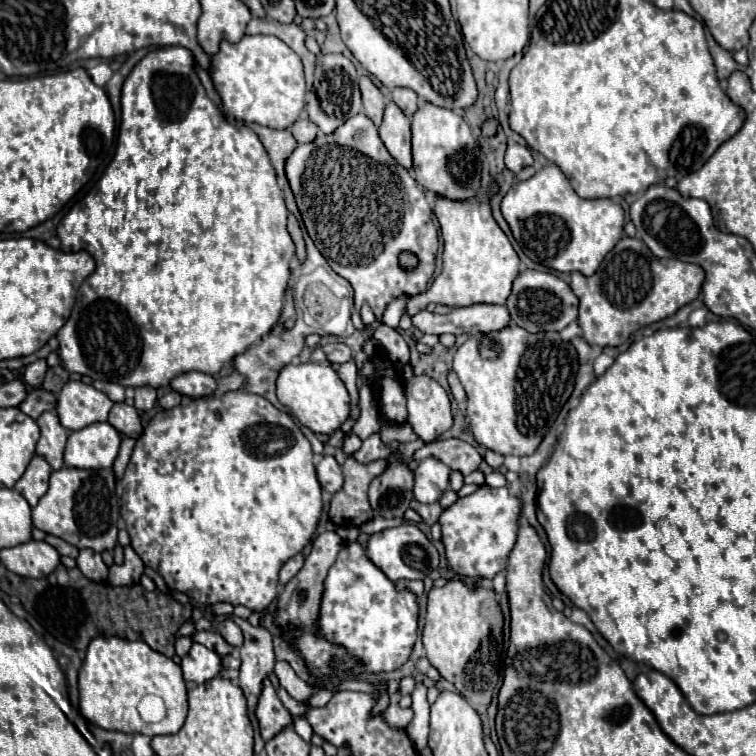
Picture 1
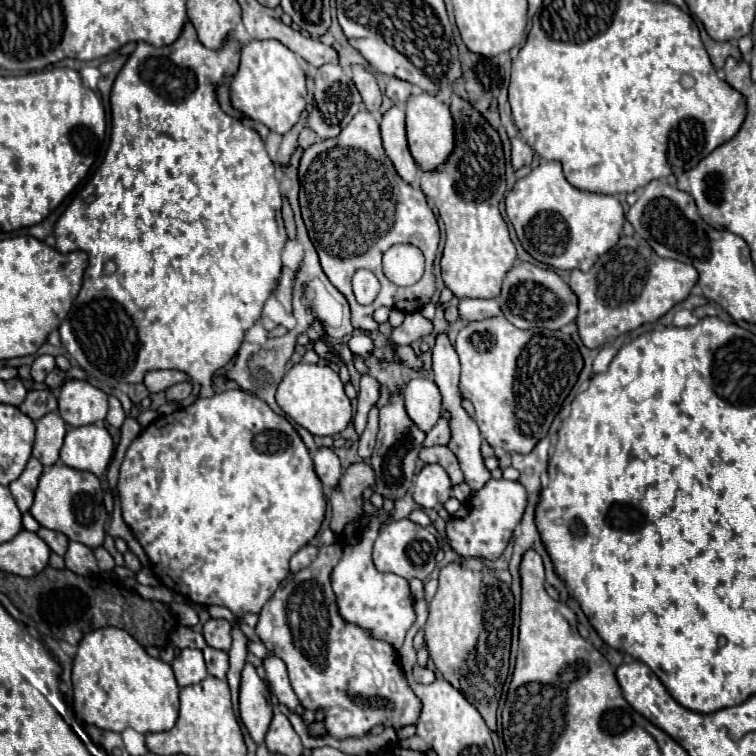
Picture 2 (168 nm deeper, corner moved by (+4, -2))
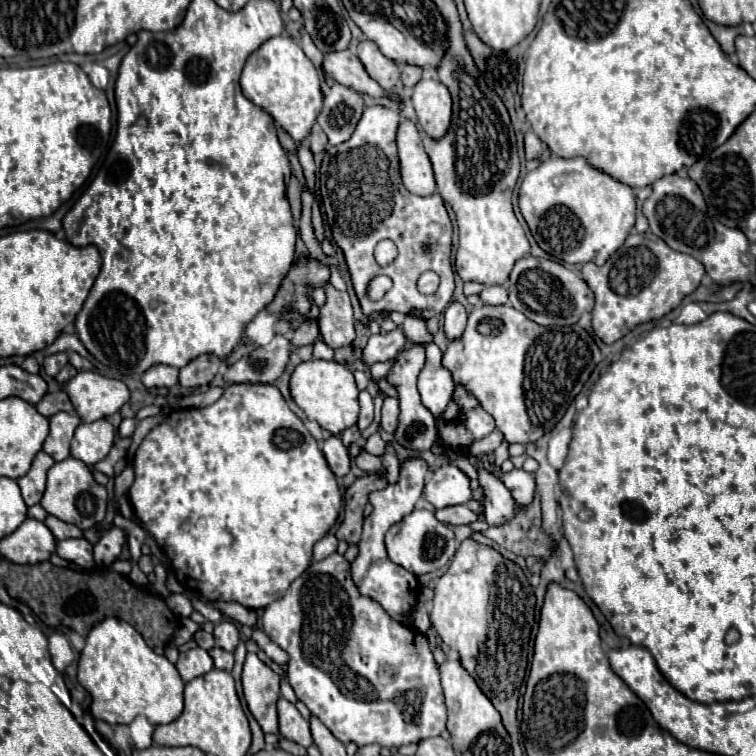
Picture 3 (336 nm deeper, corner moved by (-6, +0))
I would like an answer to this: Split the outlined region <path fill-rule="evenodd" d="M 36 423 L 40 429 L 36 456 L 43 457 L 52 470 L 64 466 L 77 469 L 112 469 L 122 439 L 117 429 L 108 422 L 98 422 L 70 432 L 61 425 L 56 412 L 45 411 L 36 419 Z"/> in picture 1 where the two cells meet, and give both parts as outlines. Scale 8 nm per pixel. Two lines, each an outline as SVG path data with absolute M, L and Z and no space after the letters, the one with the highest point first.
M45 411L36 419L40 438L36 446L36 456L43 457L52 470L64 467L64 450L70 431L65 429L58 414Z
M98 422L70 432L64 450L64 466L112 469L122 442L119 434L108 422Z

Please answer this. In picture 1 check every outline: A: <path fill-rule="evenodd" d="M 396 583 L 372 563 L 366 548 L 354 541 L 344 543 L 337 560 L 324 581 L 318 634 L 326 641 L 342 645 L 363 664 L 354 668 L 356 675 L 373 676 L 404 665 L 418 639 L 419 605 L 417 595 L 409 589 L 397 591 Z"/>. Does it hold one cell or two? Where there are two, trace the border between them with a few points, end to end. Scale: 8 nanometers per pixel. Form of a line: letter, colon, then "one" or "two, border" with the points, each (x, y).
A: one

